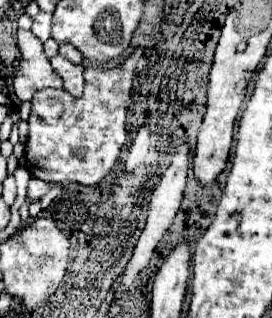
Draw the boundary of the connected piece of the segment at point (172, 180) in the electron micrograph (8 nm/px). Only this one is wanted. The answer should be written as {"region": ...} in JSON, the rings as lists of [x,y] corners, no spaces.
{"region":[[[181,143],[181,145],[175,149],[175,153],[173,153],[173,163],[167,167],[167,171],[165,171],[163,177],[161,177],[161,183],[155,187],[155,191],[153,191],[153,205],[149,207],[149,217],[147,217],[145,231],[141,233],[139,243],[135,245],[135,251],[133,251],[133,255],[131,255],[131,261],[129,261],[127,269],[123,271],[123,279],[125,279],[125,281],[121,283],[121,287],[119,287],[119,291],[117,291],[117,299],[129,289],[129,285],[131,285],[133,279],[135,279],[135,275],[137,275],[143,267],[149,265],[149,259],[151,259],[151,255],[153,255],[157,243],[161,241],[161,237],[165,235],[165,231],[171,227],[171,223],[173,223],[173,219],[175,219],[175,213],[179,211],[181,199],[183,199],[183,189],[185,189],[187,169],[189,169],[189,155],[191,155],[189,145],[187,145],[187,143]]]}

